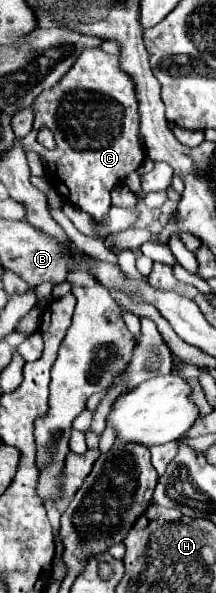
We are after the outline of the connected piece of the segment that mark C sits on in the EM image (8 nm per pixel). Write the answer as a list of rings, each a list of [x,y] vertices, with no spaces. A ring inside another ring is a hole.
[[[97,47],[85,49],[73,67],[51,87],[45,89],[35,101],[33,101],[33,111],[35,111],[35,121],[33,121],[33,131],[21,139],[19,143],[23,149],[39,153],[49,169],[47,169],[47,181],[53,185],[53,189],[65,197],[69,203],[75,207],[83,209],[97,221],[105,221],[109,207],[111,207],[111,189],[119,183],[125,181],[127,173],[139,169],[139,165],[145,159],[141,137],[139,137],[139,121],[137,121],[137,101],[133,95],[133,81],[129,75],[121,73],[117,65],[117,57],[109,57]],[[41,127],[49,127],[55,135],[57,147],[53,151],[47,151],[43,145],[37,143],[37,131]]]

